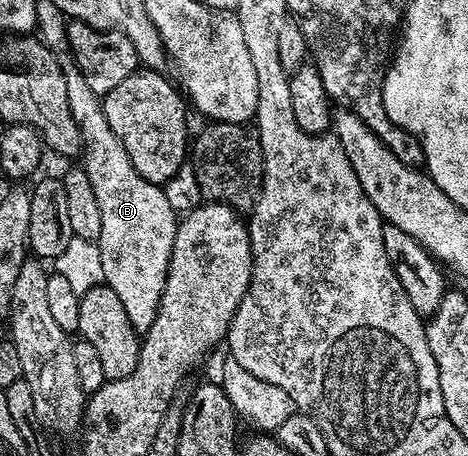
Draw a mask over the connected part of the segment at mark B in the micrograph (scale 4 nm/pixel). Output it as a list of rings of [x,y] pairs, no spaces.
[[[66,64],[64,70],[71,115],[81,128],[83,168],[87,179],[91,179],[91,187],[95,187],[99,211],[103,215],[103,228],[95,242],[103,263],[103,281],[119,295],[127,319],[131,319],[131,327],[135,327],[138,335],[143,335],[151,323],[155,323],[159,311],[179,213],[167,203],[162,186],[143,179],[143,175],[135,171],[131,155],[127,155],[119,135],[115,135],[111,123],[107,123],[102,98],[87,87],[87,79],[83,79],[76,65]]]

